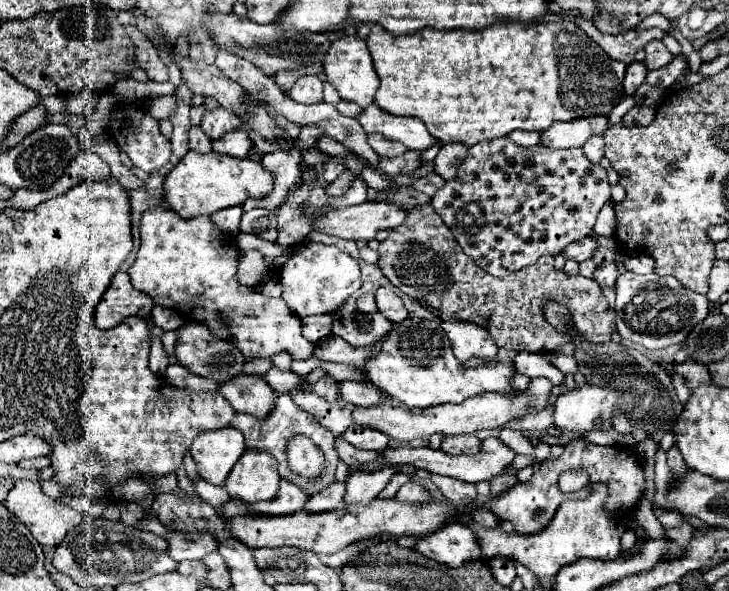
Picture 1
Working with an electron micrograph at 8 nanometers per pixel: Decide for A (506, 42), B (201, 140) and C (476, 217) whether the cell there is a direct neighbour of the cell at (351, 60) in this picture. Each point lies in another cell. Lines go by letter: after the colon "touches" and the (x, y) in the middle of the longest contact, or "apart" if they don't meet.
A: touches (373, 68)
B: apart
C: apart

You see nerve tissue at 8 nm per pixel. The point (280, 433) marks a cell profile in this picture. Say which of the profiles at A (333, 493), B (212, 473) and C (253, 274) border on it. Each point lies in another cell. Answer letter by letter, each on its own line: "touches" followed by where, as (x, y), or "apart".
A: touches (327, 485)
B: touches (241, 433)
C: apart

